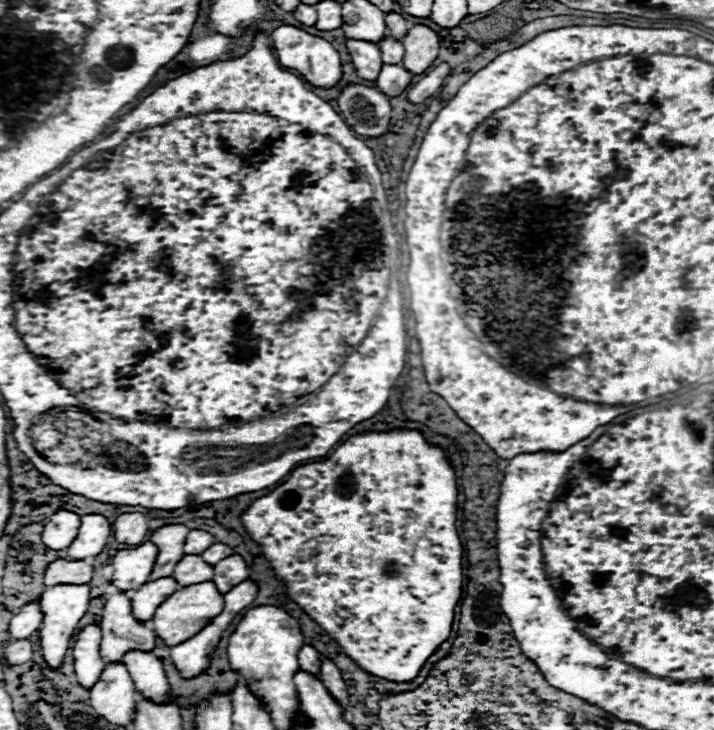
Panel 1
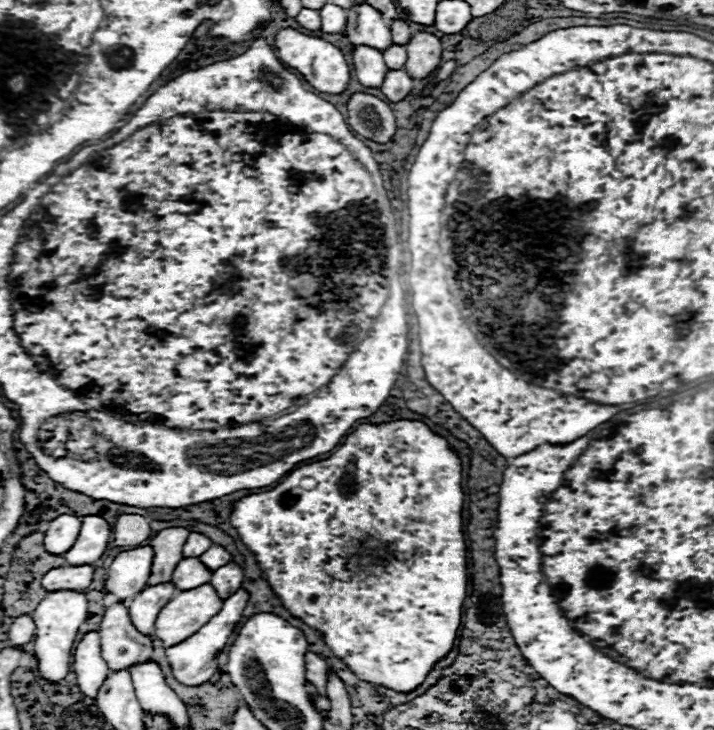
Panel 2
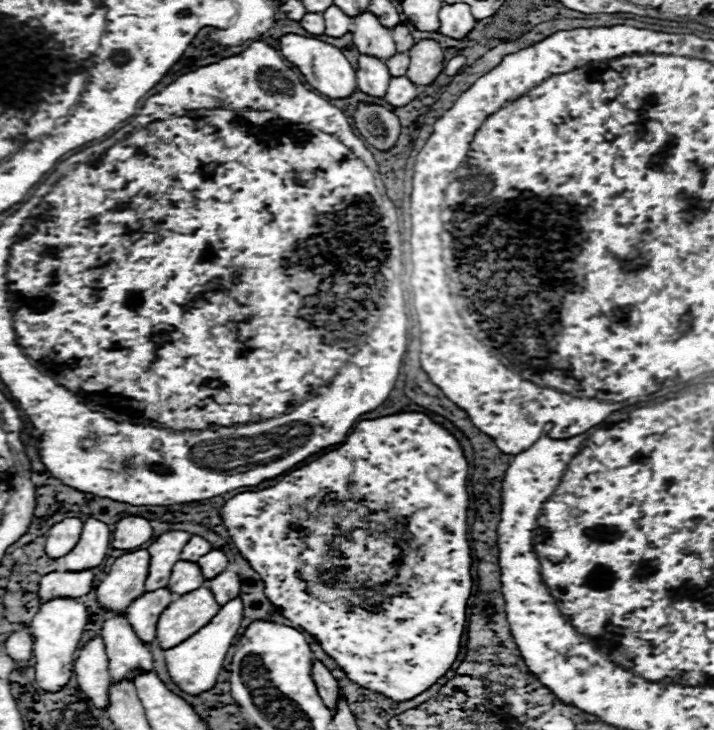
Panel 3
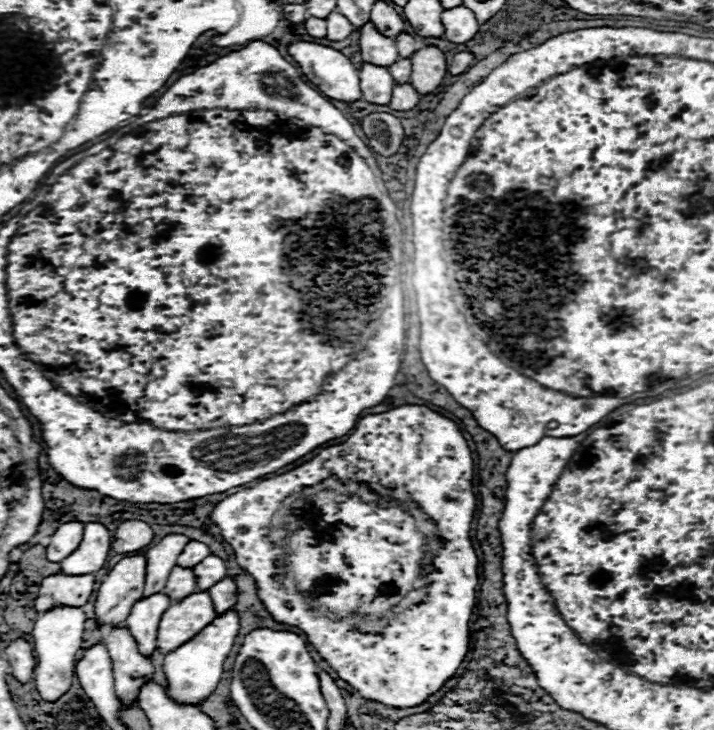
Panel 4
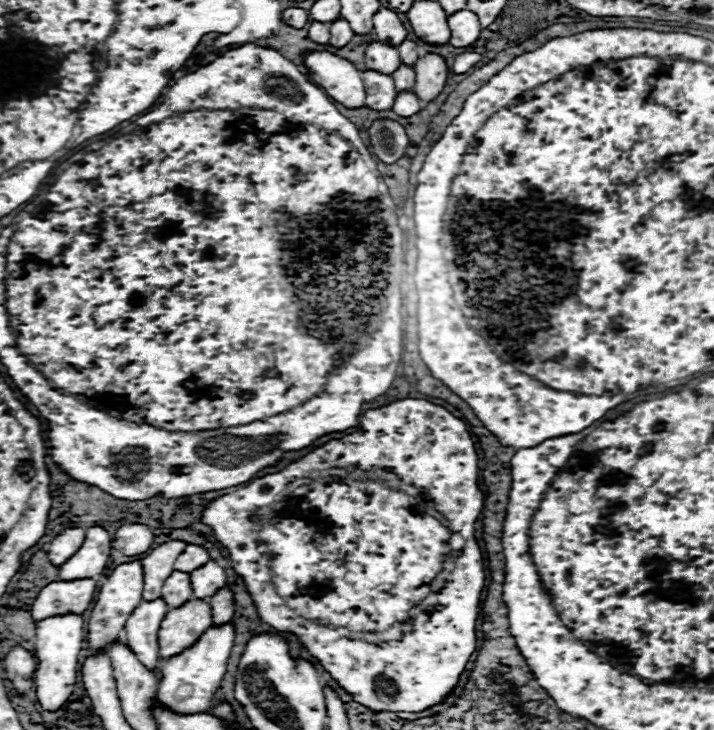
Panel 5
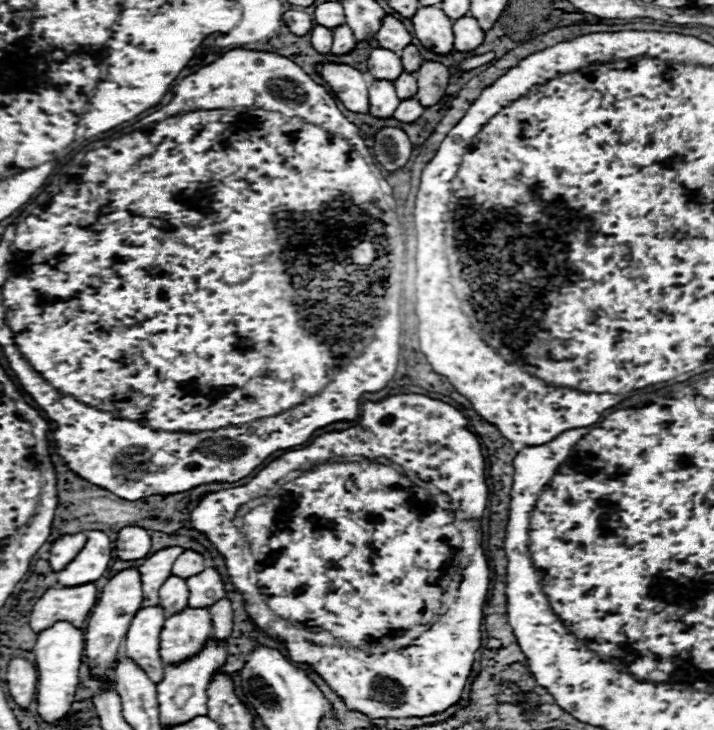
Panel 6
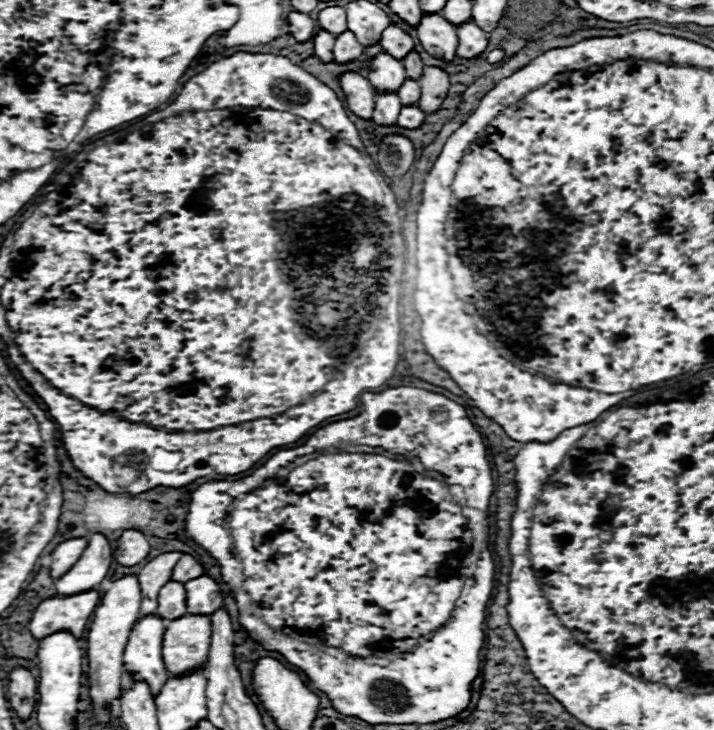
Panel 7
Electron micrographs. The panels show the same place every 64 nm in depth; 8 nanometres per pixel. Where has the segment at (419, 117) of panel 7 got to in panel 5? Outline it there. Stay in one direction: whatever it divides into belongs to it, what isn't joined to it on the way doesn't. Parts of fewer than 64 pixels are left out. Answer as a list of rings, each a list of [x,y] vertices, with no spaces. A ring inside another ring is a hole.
[[[406,92],[406,94],[398,94],[398,96],[396,96],[396,104],[394,104],[392,110],[394,110],[398,116],[408,118],[408,116],[418,114],[422,108],[424,108],[424,102],[422,102],[414,92]]]

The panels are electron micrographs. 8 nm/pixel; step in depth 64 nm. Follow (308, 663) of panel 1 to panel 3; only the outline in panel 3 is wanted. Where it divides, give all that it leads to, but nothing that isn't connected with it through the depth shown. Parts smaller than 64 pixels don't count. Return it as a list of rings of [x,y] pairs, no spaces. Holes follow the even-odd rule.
[[[314,662],[312,666],[312,674],[314,674],[314,682],[318,686],[318,694],[322,698],[322,702],[326,702],[326,706],[336,712],[336,702],[338,702],[338,682],[336,678],[330,674],[330,670],[322,664],[322,662]]]

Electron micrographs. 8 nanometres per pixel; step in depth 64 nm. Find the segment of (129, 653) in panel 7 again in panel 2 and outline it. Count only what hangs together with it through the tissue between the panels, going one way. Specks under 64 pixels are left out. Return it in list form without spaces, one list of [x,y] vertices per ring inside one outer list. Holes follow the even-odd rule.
[[[166,582],[162,586],[144,588],[140,594],[136,594],[128,602],[128,614],[130,614],[130,620],[134,622],[136,630],[146,636],[152,636],[152,628],[154,628],[158,610],[162,610],[162,606],[166,606],[166,602],[170,602],[170,598],[174,598],[176,594],[178,594],[178,590],[170,582]]]

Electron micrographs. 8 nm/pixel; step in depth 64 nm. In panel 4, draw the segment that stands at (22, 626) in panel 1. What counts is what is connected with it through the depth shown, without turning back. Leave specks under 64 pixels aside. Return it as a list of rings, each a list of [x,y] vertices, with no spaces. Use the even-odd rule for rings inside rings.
[[[14,640],[6,650],[4,650],[4,658],[10,662],[10,674],[26,684],[32,680],[32,672],[34,672],[34,666],[36,666],[36,660],[34,660],[34,654],[32,654],[32,646],[30,642],[26,640]]]

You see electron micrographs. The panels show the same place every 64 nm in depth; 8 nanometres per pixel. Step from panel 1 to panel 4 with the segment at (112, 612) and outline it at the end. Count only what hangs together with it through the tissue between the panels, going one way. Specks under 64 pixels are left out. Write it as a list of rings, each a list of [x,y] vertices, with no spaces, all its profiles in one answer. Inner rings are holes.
[[[124,626],[110,630],[106,648],[112,660],[116,696],[122,704],[132,704],[138,698],[142,684],[154,678],[154,666],[138,652],[134,638]]]

